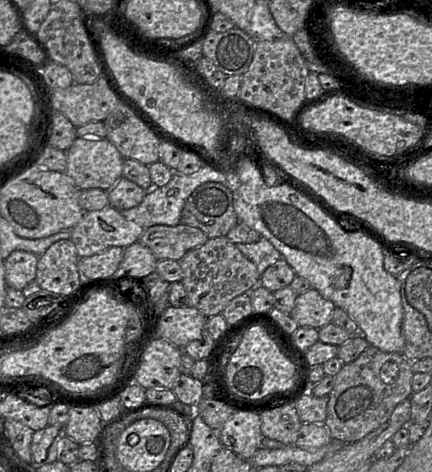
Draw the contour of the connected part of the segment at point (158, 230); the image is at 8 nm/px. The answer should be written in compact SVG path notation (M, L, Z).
M178 224L154 225L146 228L139 241L151 250L157 260L178 261L189 250L203 245L208 239L201 229Z

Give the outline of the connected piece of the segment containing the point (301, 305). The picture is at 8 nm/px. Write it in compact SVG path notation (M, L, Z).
M311 287L297 296L290 316L300 327L320 329L331 323L335 307L332 301Z

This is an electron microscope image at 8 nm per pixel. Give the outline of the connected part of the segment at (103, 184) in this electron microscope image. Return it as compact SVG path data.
M77 137L66 153L65 174L78 189L109 191L122 177L124 157L106 138Z

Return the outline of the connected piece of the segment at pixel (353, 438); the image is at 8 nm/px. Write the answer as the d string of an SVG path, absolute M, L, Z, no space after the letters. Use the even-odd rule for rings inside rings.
M369 345L356 360L344 364L335 375L334 386L328 395L327 415L324 424L332 440L342 443L354 443L386 423L395 407L404 400L409 399L414 393L411 386L413 375L411 362L402 353L384 352L372 345Z

